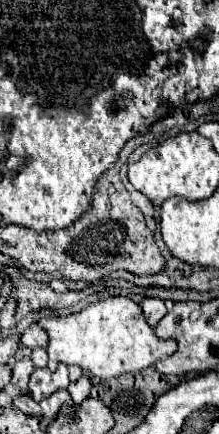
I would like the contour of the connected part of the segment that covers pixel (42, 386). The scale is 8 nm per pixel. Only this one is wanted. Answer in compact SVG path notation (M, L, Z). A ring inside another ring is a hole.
M36 368L30 376L30 394L36 402L44 400L46 396L50 396L54 392L52 384L50 384L50 370L48 368Z

